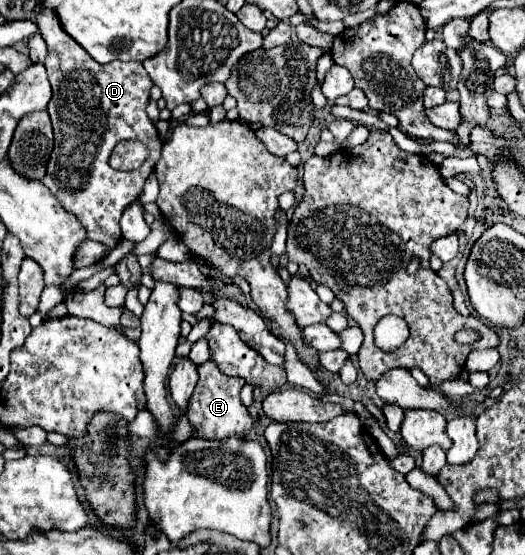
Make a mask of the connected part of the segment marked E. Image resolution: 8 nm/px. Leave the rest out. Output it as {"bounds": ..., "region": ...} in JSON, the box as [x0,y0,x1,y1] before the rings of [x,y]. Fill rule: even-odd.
{"bounds":[187,361,251,439],"region":[[[207,361],[197,367],[199,369],[199,383],[191,397],[191,407],[187,409],[187,419],[195,427],[195,435],[203,439],[227,439],[231,435],[243,437],[251,429],[251,415],[247,407],[243,407],[239,399],[239,391],[245,385],[243,379],[227,377],[215,367],[215,363]]]}

